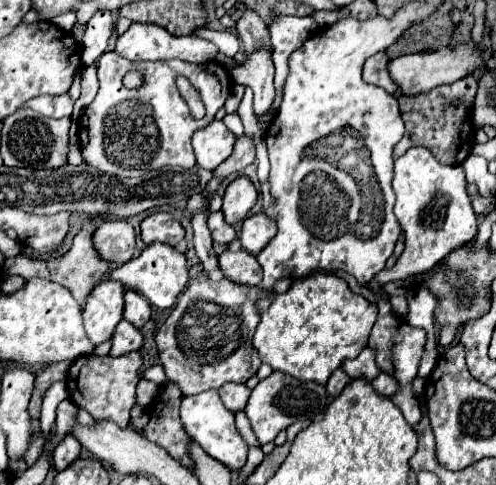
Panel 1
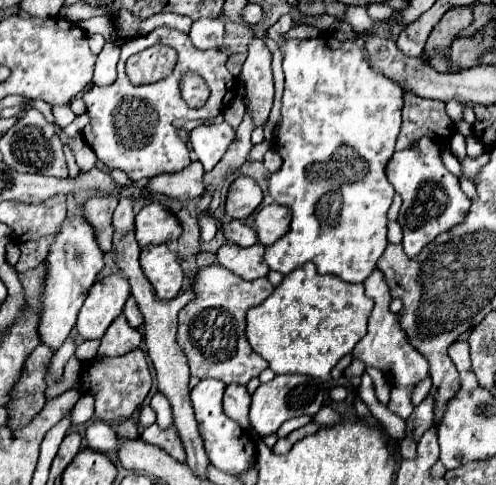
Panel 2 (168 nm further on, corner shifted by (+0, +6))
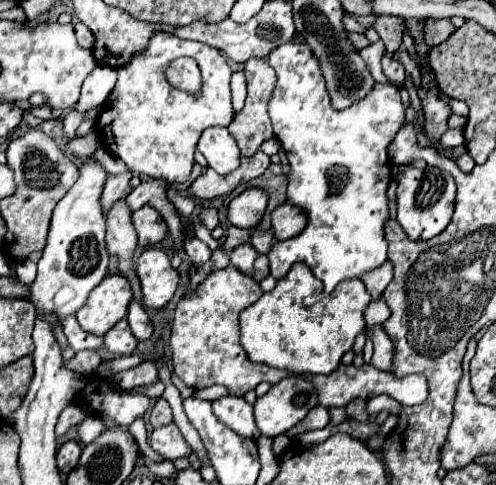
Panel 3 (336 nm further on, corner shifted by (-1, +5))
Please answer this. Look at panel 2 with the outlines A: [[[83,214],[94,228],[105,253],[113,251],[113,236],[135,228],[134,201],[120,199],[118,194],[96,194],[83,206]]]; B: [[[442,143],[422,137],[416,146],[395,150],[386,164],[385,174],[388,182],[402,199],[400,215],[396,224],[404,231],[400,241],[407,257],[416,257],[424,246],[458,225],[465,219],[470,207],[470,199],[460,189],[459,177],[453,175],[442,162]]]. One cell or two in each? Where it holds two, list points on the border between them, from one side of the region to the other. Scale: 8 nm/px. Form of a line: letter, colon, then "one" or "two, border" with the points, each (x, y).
A: two, border (119, 198), (111, 220), (115, 233)
B: one

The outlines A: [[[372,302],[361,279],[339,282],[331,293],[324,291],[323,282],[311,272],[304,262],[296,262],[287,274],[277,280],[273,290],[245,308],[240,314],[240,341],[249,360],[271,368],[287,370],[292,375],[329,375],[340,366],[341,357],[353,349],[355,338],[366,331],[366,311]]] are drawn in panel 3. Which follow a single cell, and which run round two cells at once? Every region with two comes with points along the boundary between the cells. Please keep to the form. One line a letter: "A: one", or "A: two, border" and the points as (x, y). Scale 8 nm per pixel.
A: one

